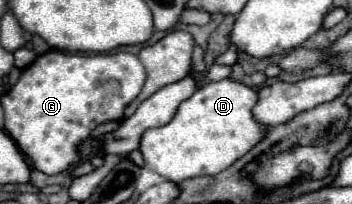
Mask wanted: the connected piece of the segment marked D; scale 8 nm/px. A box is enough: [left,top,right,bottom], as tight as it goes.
[139,79,265,183]

